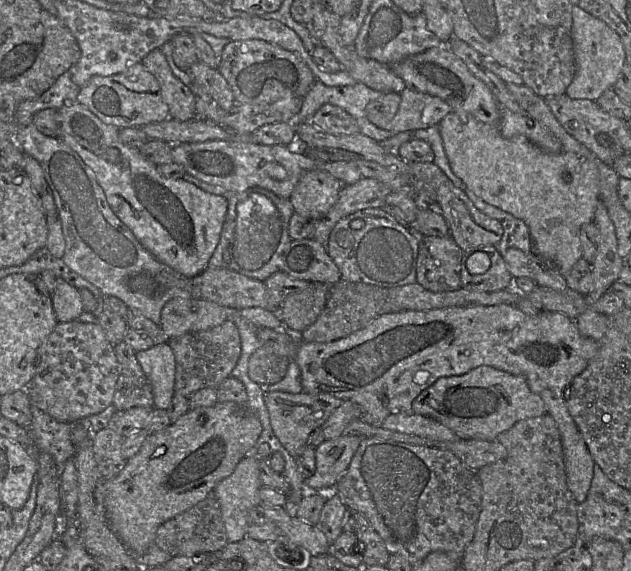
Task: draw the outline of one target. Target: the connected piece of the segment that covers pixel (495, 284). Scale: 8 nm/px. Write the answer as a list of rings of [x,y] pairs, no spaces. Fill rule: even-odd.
[[[479,246],[471,248],[470,250],[480,250],[488,254],[491,259],[491,266],[484,274],[472,274],[467,267],[467,258],[464,257],[465,253],[469,250],[463,250],[460,271],[461,287],[483,292],[493,292],[512,288],[515,278],[509,272],[508,266],[496,246]]]

